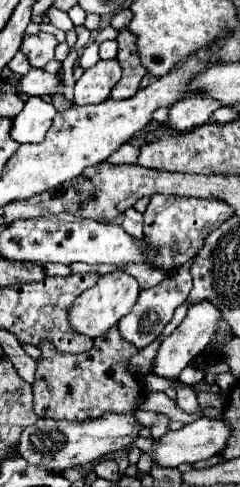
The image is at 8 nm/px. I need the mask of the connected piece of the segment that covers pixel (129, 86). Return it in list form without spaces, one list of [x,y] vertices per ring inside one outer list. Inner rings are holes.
[[[122,30],[116,40],[118,40],[118,56],[116,56],[116,60],[120,62],[124,74],[122,74],[120,82],[112,88],[110,98],[114,98],[114,100],[124,100],[124,98],[132,98],[132,96],[138,92],[140,80],[142,80],[142,76],[146,74],[146,70],[144,70],[144,66],[140,64],[134,36],[132,36],[130,32]]]

